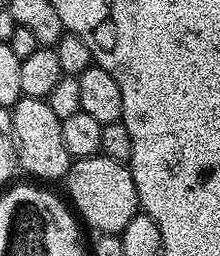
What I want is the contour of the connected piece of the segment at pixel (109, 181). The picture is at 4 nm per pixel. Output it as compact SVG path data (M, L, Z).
M87 156L81 160L73 159L68 167L66 185L68 184L68 196L75 215L85 225L89 224L96 234L119 234L141 211L138 190L134 186L132 169L128 164L114 162L114 158L105 156Z

